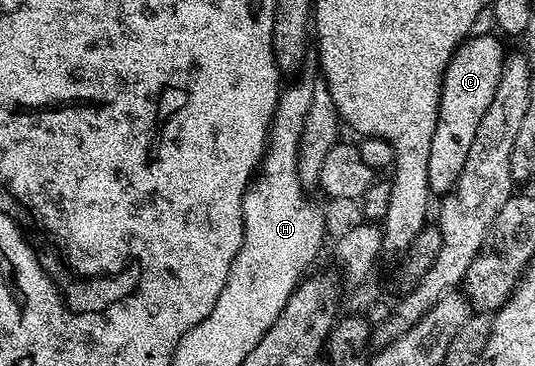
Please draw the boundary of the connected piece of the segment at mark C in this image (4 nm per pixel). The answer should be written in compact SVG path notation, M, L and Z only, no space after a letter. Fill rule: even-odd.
M479 33L461 42L445 68L435 135L431 135L431 155L427 155L427 179L433 195L444 195L453 190L453 184L463 171L463 163L467 163L467 151L471 151L475 131L479 131L479 119L483 119L487 107L491 107L491 99L495 99L495 87L499 87L505 66L507 49L501 46L502 38Z

